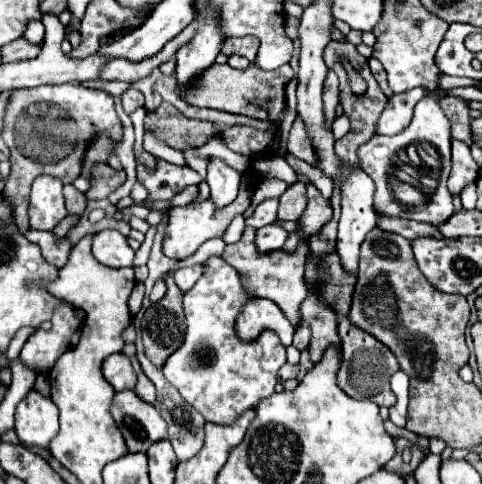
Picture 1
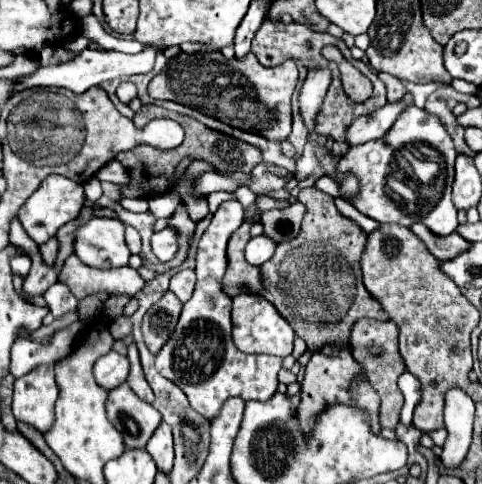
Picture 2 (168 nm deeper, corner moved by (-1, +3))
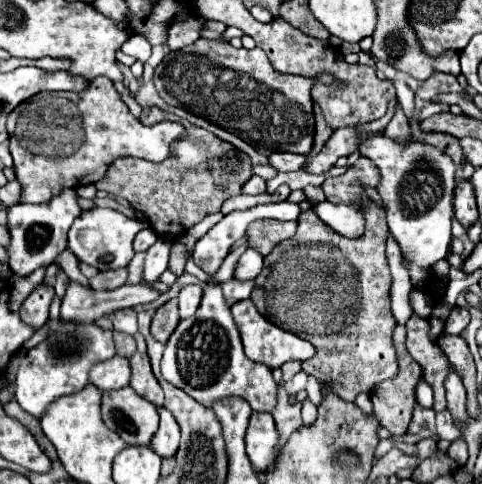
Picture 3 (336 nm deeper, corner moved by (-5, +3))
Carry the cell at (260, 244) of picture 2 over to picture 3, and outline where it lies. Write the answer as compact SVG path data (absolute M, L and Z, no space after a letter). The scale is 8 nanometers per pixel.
M248 248L248 250L240 256L240 260L238 260L234 278L236 278L236 280L256 278L258 272L262 270L262 262L264 262L264 256L262 256L256 248Z

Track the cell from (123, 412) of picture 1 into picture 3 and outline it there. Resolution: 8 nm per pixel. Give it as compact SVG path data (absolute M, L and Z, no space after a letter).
M130 386L120 390L110 390L102 394L102 420L104 424L114 430L126 444L130 446L148 446L154 432L158 430L158 408L138 396Z

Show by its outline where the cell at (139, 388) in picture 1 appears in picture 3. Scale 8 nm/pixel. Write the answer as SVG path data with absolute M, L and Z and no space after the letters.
M138 332L138 334L134 334L134 338L136 338L136 344L138 344L138 350L136 350L134 356L130 358L130 368L132 368L130 386L132 386L142 398L146 398L148 402L152 402L152 404L156 404L156 406L162 406L162 402L164 402L164 392L162 392L160 384L156 382L156 378L154 378L154 374L152 374L150 360L148 360L148 354L146 354L144 336Z

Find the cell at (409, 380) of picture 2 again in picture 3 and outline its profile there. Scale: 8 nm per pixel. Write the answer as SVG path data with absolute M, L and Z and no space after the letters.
M424 380L416 384L416 402L422 408L432 408L432 388Z

